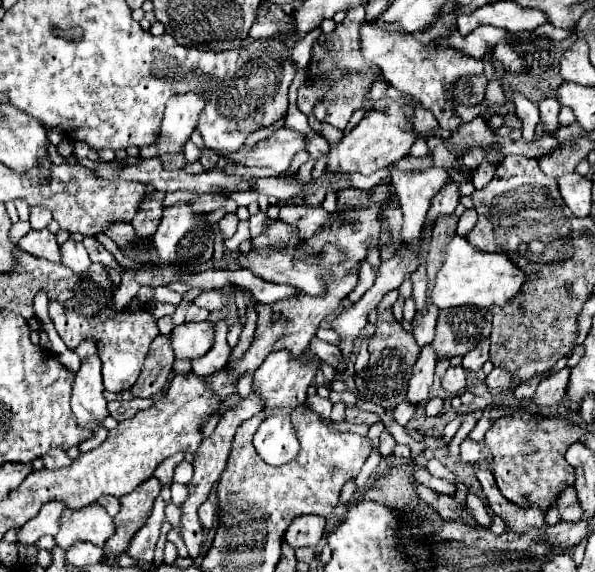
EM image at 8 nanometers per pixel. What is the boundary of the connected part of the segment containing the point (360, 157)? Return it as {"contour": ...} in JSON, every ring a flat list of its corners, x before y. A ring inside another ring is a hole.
{"contour":[[389,100,387,112,371,110,369,116,365,116,357,128,343,134,339,142,329,144,329,152,317,160,311,173,312,178,319,178,325,172,359,172,367,176,379,168,385,168,401,160,403,156,409,154,409,148,415,142,415,136,411,132,413,126,411,118,413,118,413,104,405,100]]}

